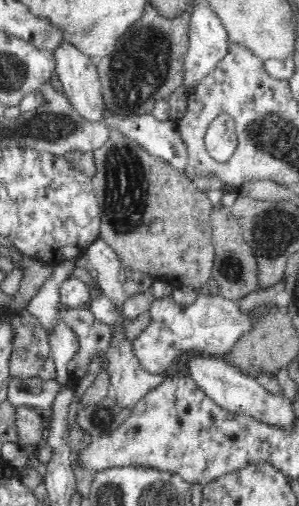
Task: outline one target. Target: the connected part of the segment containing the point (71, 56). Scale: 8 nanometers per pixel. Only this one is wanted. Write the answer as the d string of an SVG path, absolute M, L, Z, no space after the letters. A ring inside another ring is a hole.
M64 42L60 48L56 48L56 73L62 83L62 91L70 106L78 113L82 120L88 122L102 122L105 119L105 105L97 65L94 58L90 58L74 45Z

